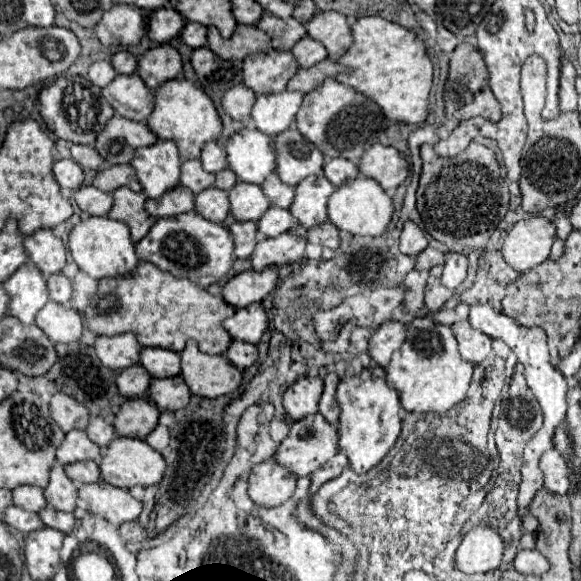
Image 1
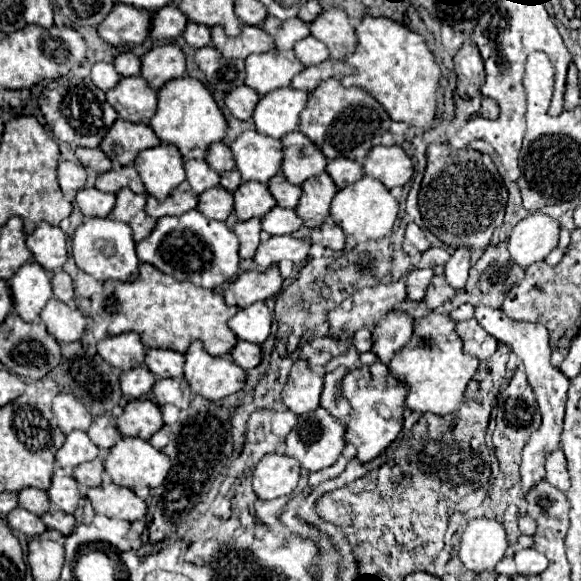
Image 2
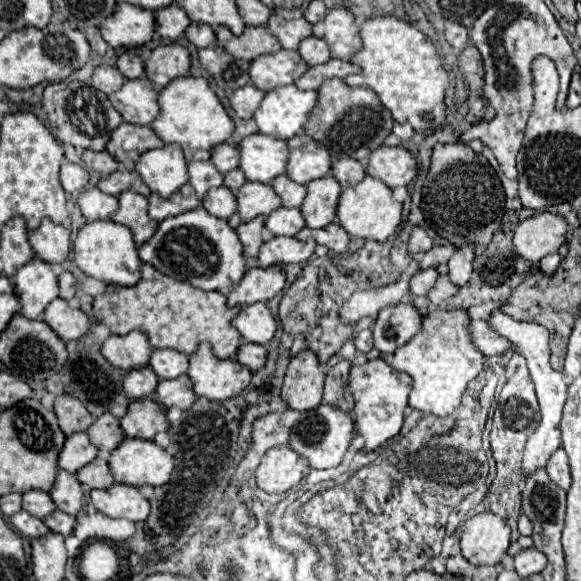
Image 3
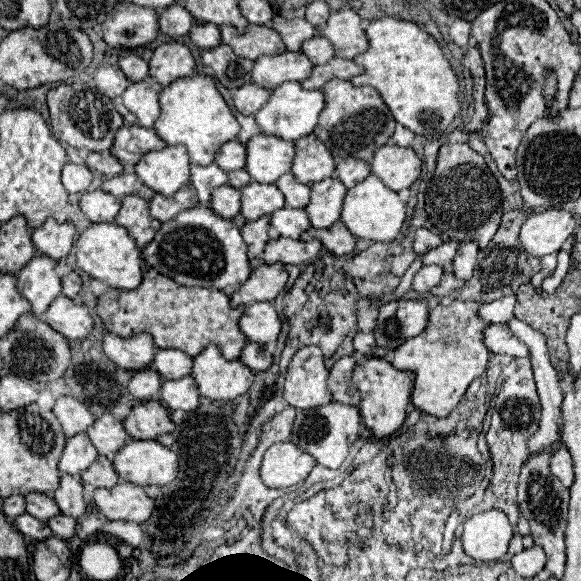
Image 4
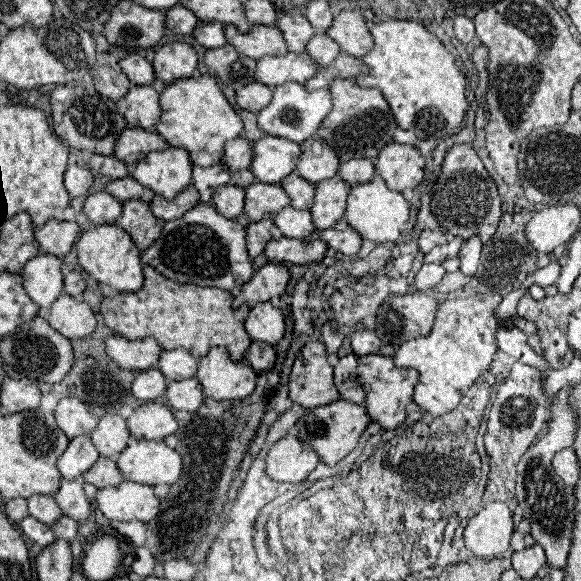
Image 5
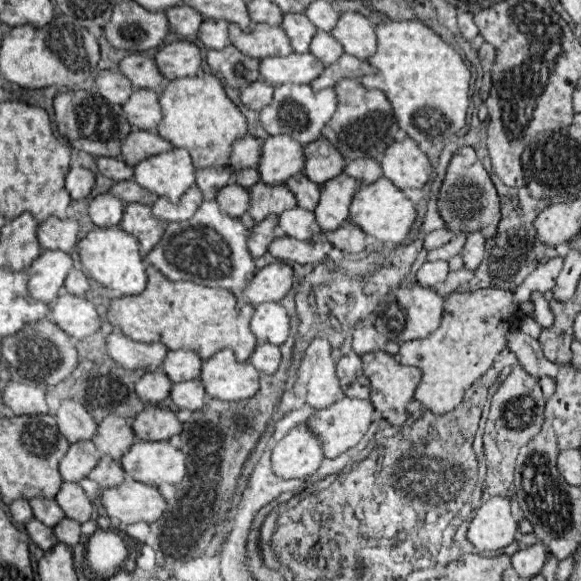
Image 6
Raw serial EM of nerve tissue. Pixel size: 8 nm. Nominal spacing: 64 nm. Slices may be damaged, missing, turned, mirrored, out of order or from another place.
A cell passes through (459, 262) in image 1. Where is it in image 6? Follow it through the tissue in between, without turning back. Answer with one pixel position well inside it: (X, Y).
(473, 252)

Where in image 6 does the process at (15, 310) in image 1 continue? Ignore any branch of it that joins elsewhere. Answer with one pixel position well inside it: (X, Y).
(47, 274)

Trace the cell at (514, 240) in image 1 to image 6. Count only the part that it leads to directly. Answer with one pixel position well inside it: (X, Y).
(557, 225)

